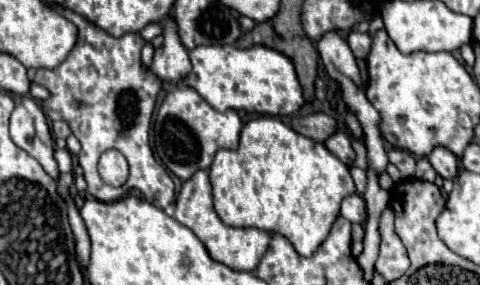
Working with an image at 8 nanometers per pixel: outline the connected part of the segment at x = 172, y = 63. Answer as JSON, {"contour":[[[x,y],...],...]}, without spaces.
{"contour":[[[170,16],[164,20],[162,26],[164,26],[164,32],[162,32],[164,44],[162,44],[162,48],[158,48],[154,52],[150,70],[162,82],[178,84],[180,80],[186,78],[186,72],[190,72],[188,50],[182,46],[182,42],[178,38],[178,32],[176,32],[176,24]]]}

